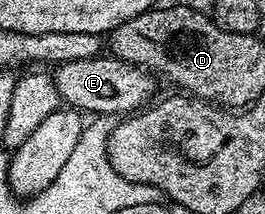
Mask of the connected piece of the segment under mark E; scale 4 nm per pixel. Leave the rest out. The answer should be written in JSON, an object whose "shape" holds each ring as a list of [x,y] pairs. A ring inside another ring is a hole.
{"shape":[[[113,56],[64,62],[52,75],[61,99],[69,107],[77,108],[87,115],[90,113],[90,116],[129,116],[141,111],[151,101],[149,98],[154,94],[154,82],[156,83],[155,75],[143,66]]]}

